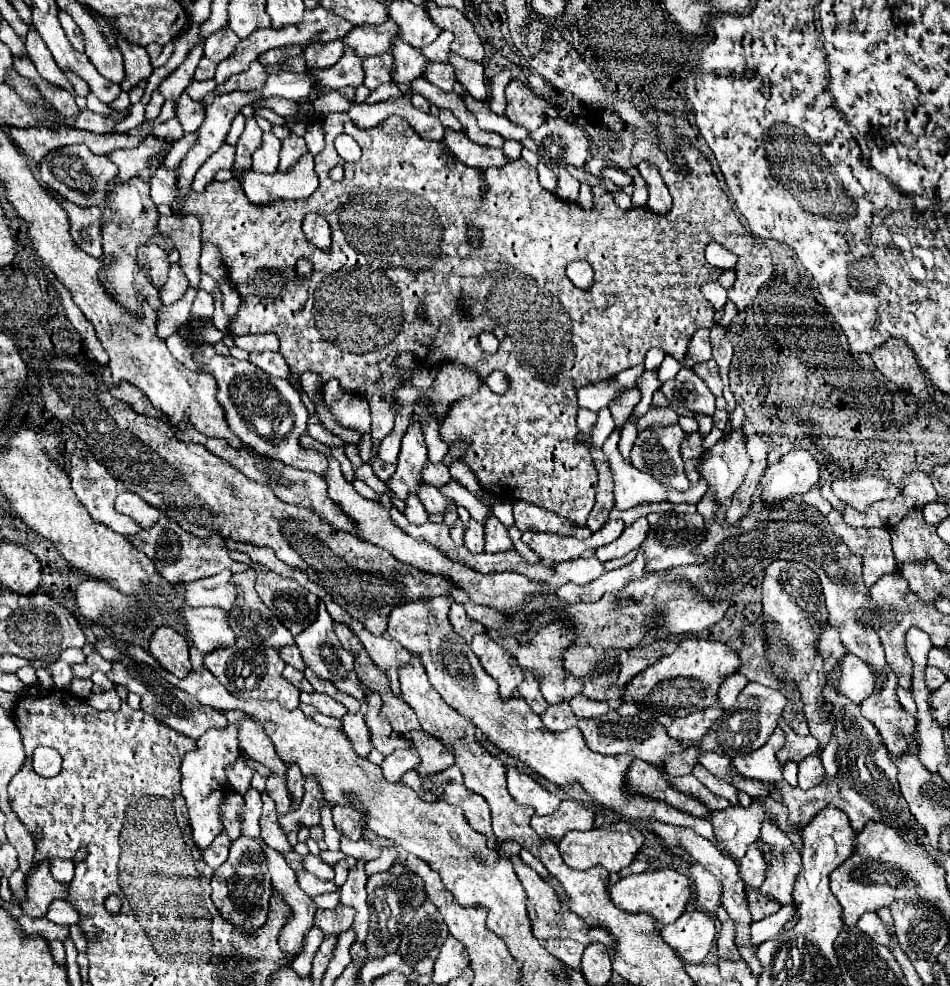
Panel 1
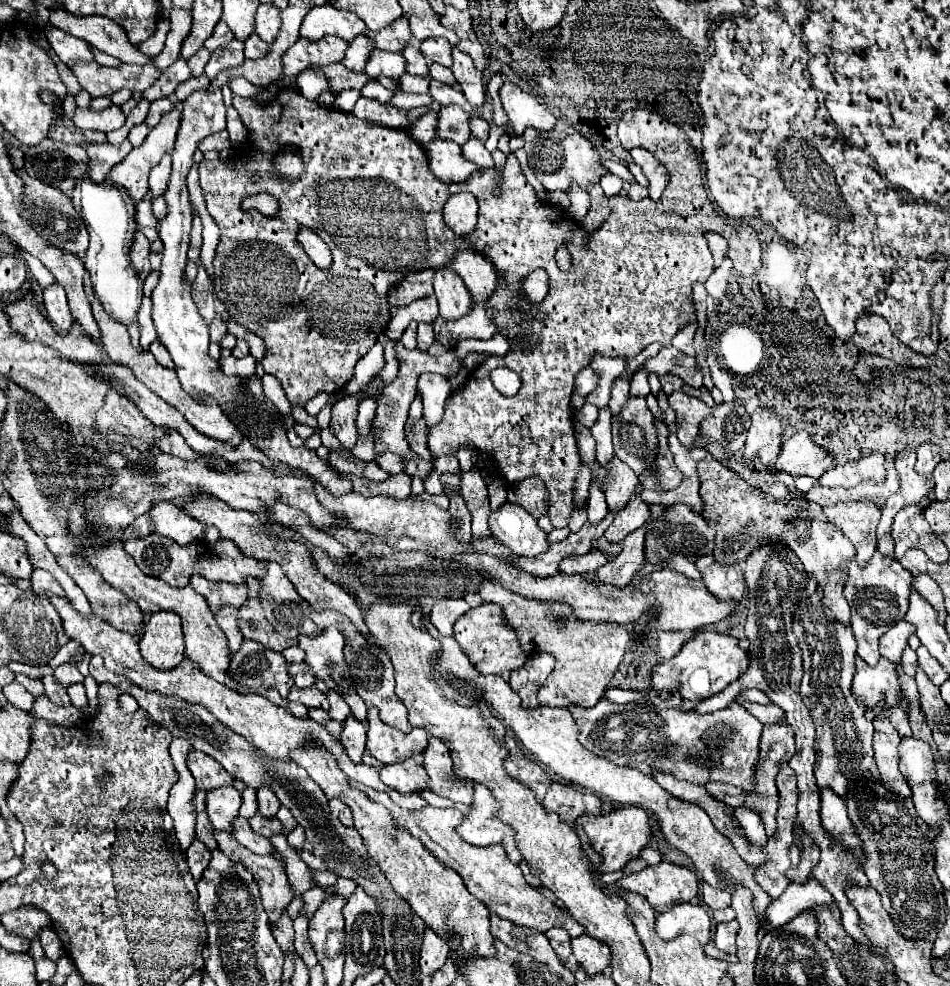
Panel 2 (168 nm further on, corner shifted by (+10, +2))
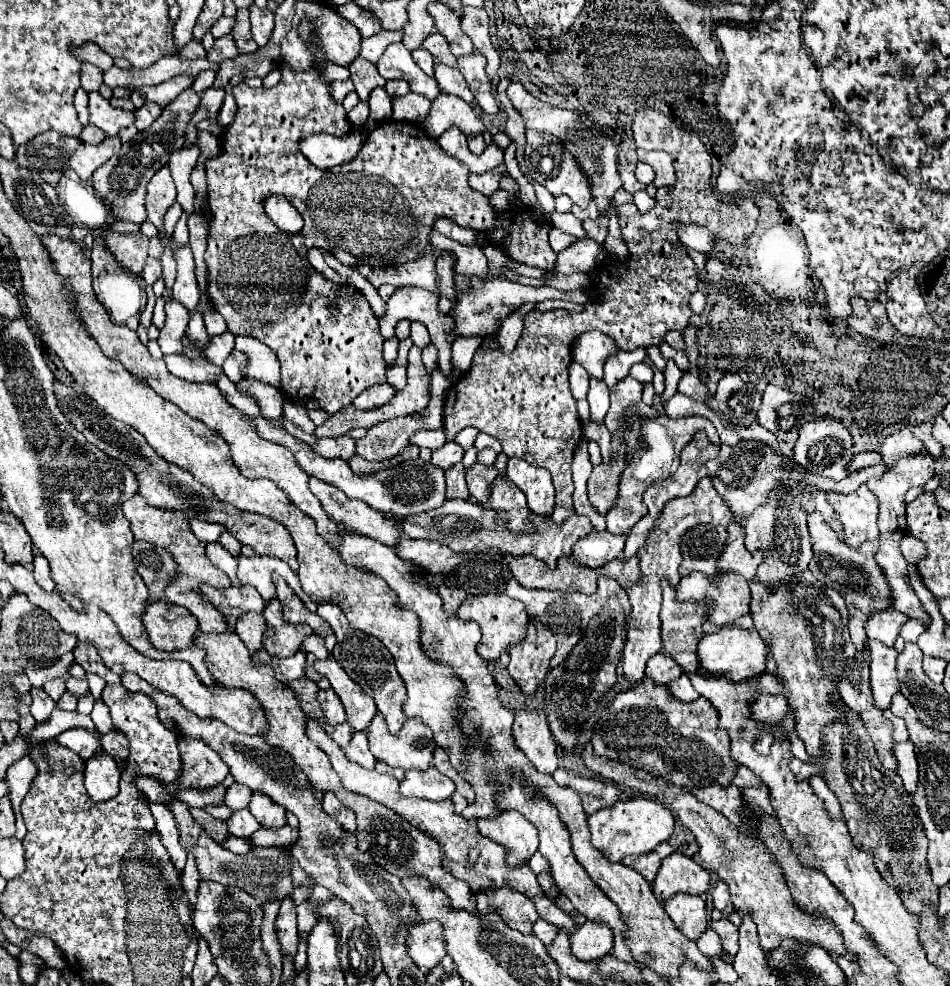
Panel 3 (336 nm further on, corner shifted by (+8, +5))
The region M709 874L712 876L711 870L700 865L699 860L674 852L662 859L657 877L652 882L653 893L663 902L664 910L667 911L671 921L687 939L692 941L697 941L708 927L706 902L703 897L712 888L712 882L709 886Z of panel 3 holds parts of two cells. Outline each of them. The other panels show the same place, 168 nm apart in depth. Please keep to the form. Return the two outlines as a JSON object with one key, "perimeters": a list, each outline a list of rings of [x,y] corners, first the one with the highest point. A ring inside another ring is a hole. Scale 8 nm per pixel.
{"perimeters":[[[[674,852],[662,859],[652,890],[662,902],[677,892],[704,897],[712,888],[712,882],[709,886],[709,874],[712,876],[711,870],[700,865],[699,860]]],[[[677,892],[671,899],[663,902],[671,921],[685,937],[697,941],[701,933],[708,927],[705,898]]]]}

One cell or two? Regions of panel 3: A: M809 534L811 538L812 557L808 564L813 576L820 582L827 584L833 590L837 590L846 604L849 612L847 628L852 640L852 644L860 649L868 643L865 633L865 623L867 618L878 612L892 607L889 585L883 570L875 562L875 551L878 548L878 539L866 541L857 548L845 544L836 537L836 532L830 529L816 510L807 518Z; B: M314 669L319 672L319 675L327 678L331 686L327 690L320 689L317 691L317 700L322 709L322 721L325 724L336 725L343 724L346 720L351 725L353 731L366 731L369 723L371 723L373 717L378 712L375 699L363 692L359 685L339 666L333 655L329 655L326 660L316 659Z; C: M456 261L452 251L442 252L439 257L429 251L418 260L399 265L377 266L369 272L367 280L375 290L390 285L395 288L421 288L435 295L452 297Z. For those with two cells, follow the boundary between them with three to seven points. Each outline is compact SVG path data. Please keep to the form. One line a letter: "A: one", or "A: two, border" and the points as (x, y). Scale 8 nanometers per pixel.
A: one
B: two, border (332, 687), (342, 703), (346, 719)
C: two, border (437, 257), (435, 260), (435, 270), (440, 294)

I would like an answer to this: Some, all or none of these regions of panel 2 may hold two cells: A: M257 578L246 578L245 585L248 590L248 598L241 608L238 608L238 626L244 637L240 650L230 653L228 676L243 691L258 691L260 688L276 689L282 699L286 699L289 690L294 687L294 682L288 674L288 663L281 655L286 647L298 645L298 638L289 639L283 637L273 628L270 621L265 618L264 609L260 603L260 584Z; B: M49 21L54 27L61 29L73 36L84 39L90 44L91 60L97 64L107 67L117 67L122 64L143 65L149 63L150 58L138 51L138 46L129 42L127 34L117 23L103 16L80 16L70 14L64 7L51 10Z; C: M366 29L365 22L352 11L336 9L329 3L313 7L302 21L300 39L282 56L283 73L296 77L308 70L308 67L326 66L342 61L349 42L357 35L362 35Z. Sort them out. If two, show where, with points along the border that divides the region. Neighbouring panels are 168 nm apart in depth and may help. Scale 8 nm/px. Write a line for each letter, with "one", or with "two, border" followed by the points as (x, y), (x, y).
A: two, border (244, 638), (256, 640), (279, 652)
B: two, border (90, 46), (96, 46), (115, 56), (122, 63)
C: two, border (300, 38), (304, 37), (315, 40), (330, 34), (339, 36), (348, 42)

